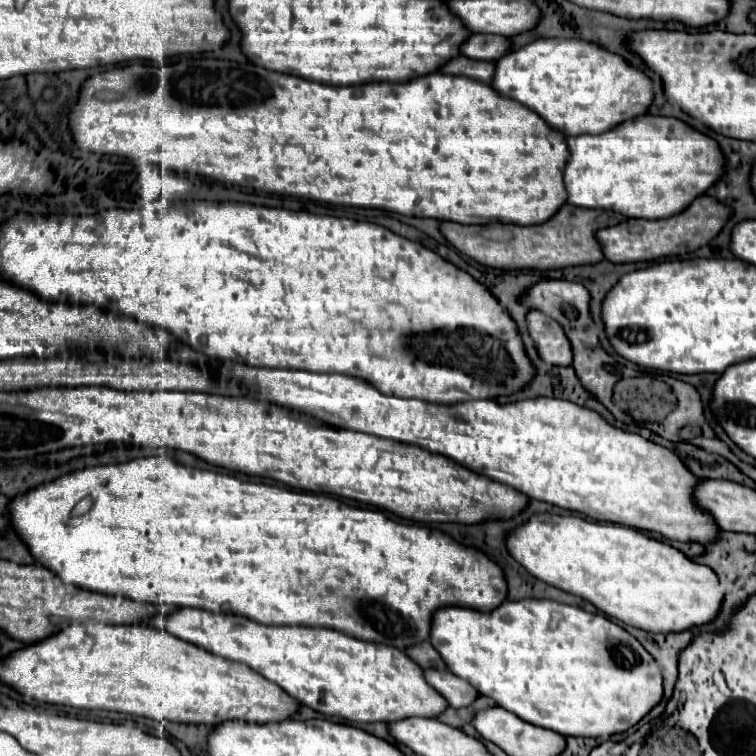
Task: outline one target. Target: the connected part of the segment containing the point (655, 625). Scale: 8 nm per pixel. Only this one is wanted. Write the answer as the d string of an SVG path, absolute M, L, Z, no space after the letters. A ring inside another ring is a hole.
M537 512L525 524L513 528L507 534L505 546L509 554L535 578L589 600L595 608L611 618L649 632L681 632L691 626L711 622L719 612L723 598L723 590L711 568L695 564L671 544L649 538L645 532L633 530L623 524L619 526L611 522L591 522L579 516Z

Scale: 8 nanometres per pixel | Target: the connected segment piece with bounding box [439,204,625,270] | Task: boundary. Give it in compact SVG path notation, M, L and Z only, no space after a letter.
M563 204L553 218L535 226L515 226L515 224L465 226L455 222L441 222L439 230L449 244L453 244L459 252L463 252L465 256L473 258L483 266L501 268L501 270L515 270L515 268L555 270L565 266L601 262L603 252L599 242L595 240L595 230L619 224L623 220L625 218L621 214L613 214L607 210L585 210L585 208L575 208L571 204Z

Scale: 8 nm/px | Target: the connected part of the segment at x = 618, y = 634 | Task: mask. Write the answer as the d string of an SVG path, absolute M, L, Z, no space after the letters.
M527 598L527 600L505 600L503 604L499 604L495 610L491 612L481 612L481 610L473 610L473 608L463 608L463 606L445 606L433 612L433 620L431 620L431 646L441 654L443 662L447 664L447 670L453 672L455 676L467 680L479 694L493 698L501 708L513 712L515 716L519 716L521 720L527 720L529 724L541 726L541 728L549 728L555 730L563 736L611 736L617 732L625 732L631 726L635 726L661 698L663 694L663 678L659 672L657 662L653 660L653 656L639 644L637 638L633 638L625 628L617 626L615 622L611 622L605 616L599 614L589 614L577 606L567 606L567 604L559 604L555 600L537 600L537 598Z

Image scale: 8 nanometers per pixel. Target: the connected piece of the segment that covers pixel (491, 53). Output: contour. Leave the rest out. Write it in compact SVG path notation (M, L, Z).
M471 34L459 48L459 52L473 60L499 60L507 54L509 40L493 34Z

